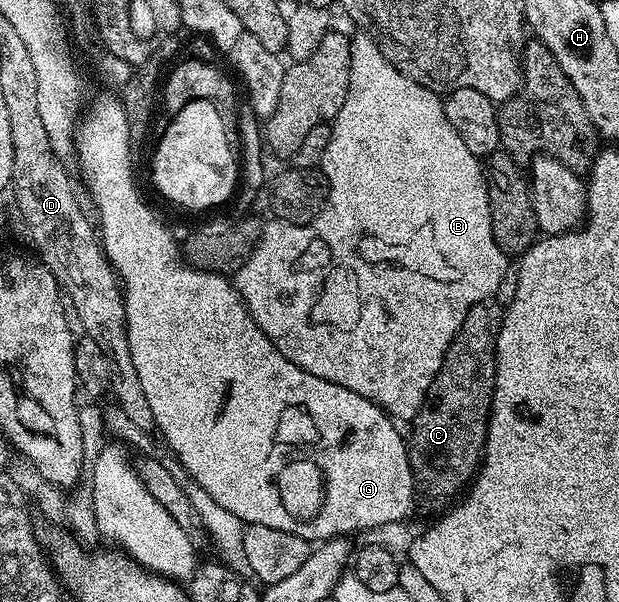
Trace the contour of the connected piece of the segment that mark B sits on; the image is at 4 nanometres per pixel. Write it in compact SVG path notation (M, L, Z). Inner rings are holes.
M368 34L361 35L357 37L354 35L349 41L351 46L351 78L349 79L347 98L343 102L337 118L331 122L331 142L327 144L327 150L321 159L320 171L324 172L325 180L329 184L329 197L326 198L325 207L321 210L321 213L325 216L325 272L317 272L317 248L311 248L311 272L309 272L309 232L285 232L285 221L273 218L270 219L269 225L266 223L262 227L261 239L257 241L257 251L253 252L251 258L247 258L247 262L243 262L243 266L235 273L236 277L241 279L241 284L239 280L239 285L236 289L237 293L241 295L241 300L247 306L247 310L255 318L255 322L263 330L263 334L267 334L267 338L271 338L271 342L279 350L279 354L283 354L291 362L295 362L295 366L315 374L315 378L323 378L327 382L335 382L339 386L347 386L347 390L355 390L355 394L363 394L363 398L380 404L393 417L394 421L402 422L401 420L405 420L405 422L412 422L417 417L419 409L429 399L429 387L433 385L433 380L443 366L447 350L453 345L453 339L455 339L457 332L463 326L463 318L467 318L467 310L471 310L471 306L475 306L480 300L487 300L498 295L496 292L500 290L501 283L505 280L505 271L508 270L511 260L503 250L499 250L499 246L493 237L493 223L491 222L491 209L489 209L489 184L485 181L486 169L483 167L479 157L471 154L471 150L467 150L467 142L455 130L455 126L451 126L451 122L447 122L447 114L445 113L442 97L436 92L430 91L429 88L424 88L423 85L411 78L401 75L401 71L381 52L376 40Z

